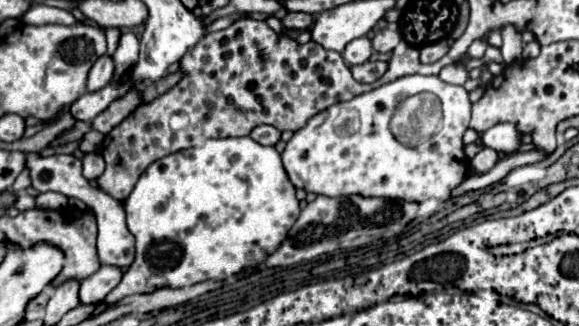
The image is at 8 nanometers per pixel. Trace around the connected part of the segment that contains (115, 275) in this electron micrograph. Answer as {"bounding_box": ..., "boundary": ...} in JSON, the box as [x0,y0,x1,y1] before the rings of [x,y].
{"bounding_box":[80,265,122,305],"boundary":[[[102,265],[94,275],[86,277],[80,285],[80,303],[92,305],[102,301],[118,283],[122,277],[122,269],[116,269],[114,265]]]}

